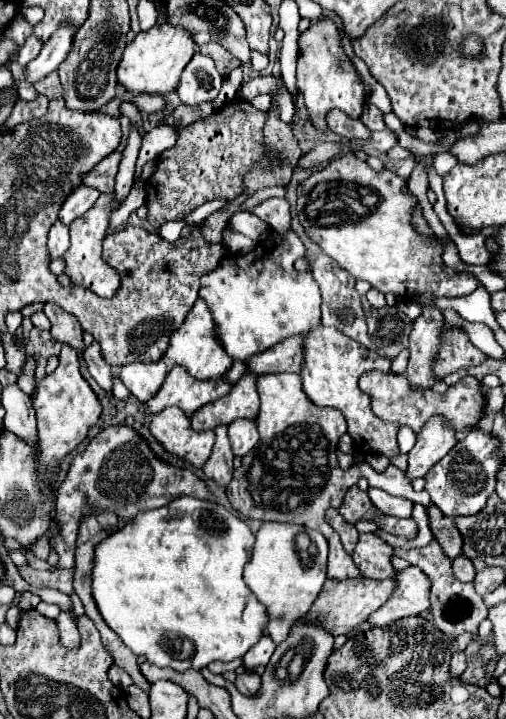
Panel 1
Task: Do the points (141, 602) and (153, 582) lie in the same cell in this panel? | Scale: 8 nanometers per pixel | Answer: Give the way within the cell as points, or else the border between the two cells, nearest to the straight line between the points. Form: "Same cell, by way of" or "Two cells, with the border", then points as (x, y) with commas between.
Same cell, by way of (141, 591)

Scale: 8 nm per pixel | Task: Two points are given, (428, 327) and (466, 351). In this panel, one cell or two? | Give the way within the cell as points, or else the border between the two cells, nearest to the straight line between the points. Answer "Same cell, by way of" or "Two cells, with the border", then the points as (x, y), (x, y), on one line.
Two cells, with the border (438, 380), (434, 376), (434, 373), (432, 372), (432, 364), (434, 355), (439, 350), (439, 331), (441, 331), (442, 326), (445, 326), (447, 323)

